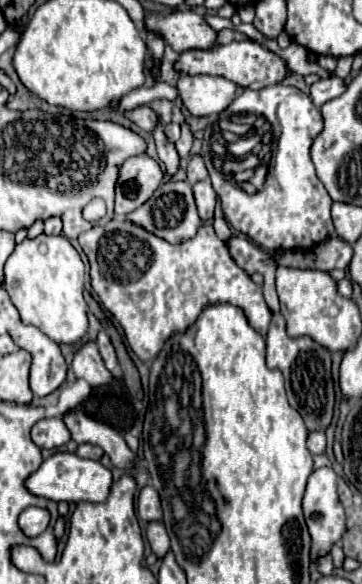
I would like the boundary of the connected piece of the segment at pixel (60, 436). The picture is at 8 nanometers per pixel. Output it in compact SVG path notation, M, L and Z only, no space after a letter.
M60 418L38 420L32 428L32 440L40 448L60 448L70 440L70 432Z

